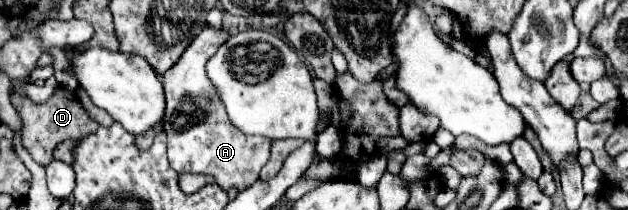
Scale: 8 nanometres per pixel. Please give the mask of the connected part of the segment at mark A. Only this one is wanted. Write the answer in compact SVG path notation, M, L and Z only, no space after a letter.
M205 26L201 34L191 42L191 46L183 52L179 62L171 70L167 70L167 74L163 76L163 88L167 96L163 130L167 132L169 140L167 152L173 170L177 170L179 174L211 174L223 190L229 190L231 186L235 186L237 190L245 190L255 180L259 180L259 172L269 160L271 140L239 132L229 122L225 106L221 104L217 90L205 74L205 62L225 40L227 34L223 30Z

